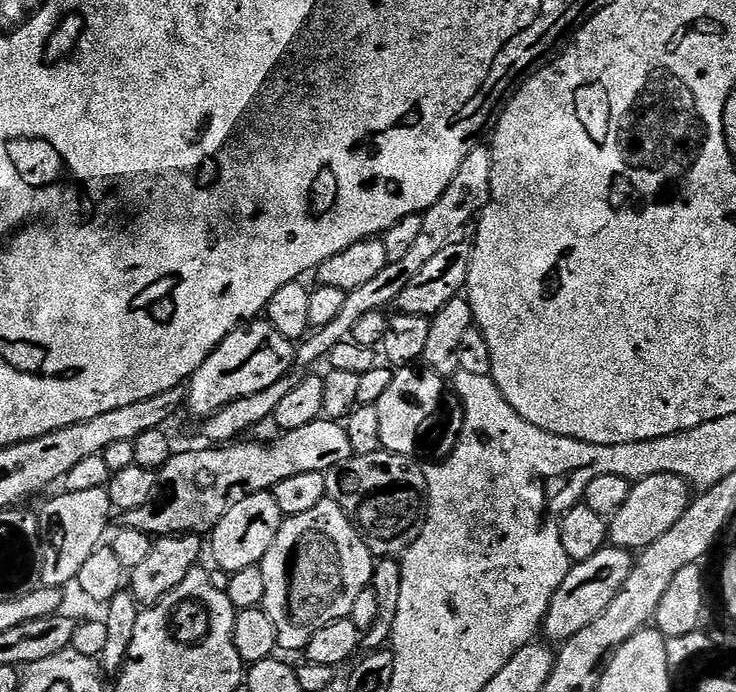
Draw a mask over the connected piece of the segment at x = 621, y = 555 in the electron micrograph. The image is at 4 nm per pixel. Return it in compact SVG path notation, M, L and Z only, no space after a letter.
M606 546L598 554L594 554L594 558L573 563L544 615L543 635L548 635L549 641L563 642L578 634L582 626L590 626L590 622L594 622L594 618L598 618L598 614L602 614L602 610L606 610L610 602L614 602L614 594L622 590L622 582L630 578L633 559L633 553L627 548Z

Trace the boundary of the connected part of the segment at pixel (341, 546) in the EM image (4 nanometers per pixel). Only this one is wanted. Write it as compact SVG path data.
M325 498L314 506L314 510L306 510L306 514L290 516L281 524L270 550L266 550L259 565L262 578L266 581L263 609L274 621L274 630L278 630L278 645L288 652L307 649L310 638L322 630L322 626L330 626L330 622L349 619L354 610L354 602L358 594L366 590L372 582L374 557L368 549L368 542L360 534L360 529L352 523L352 519L333 500Z

